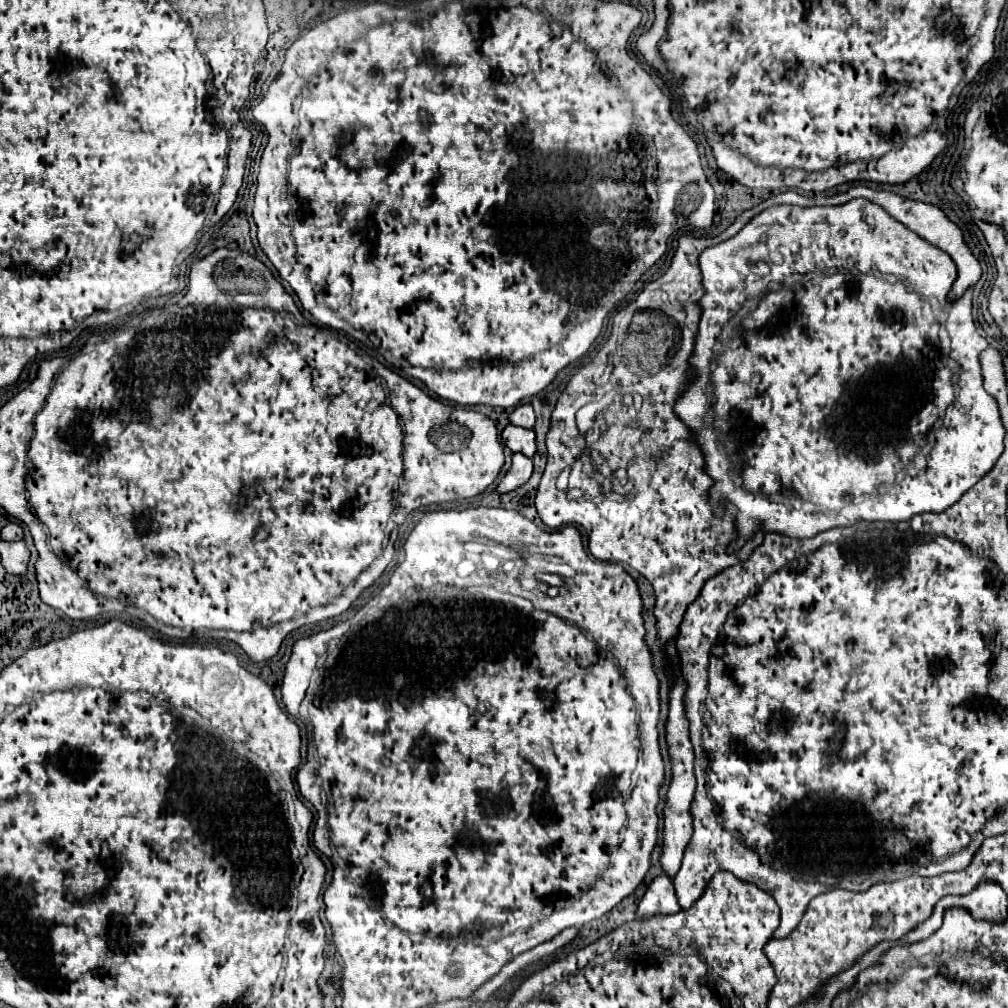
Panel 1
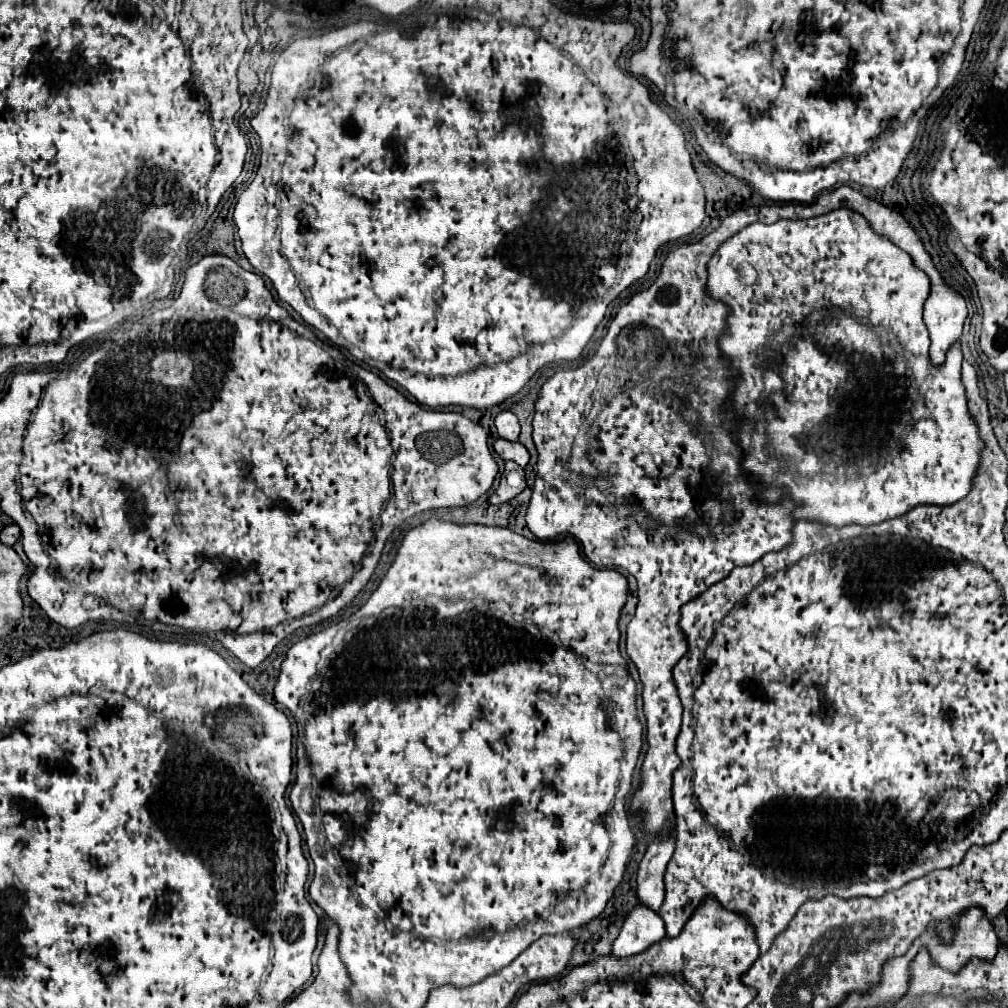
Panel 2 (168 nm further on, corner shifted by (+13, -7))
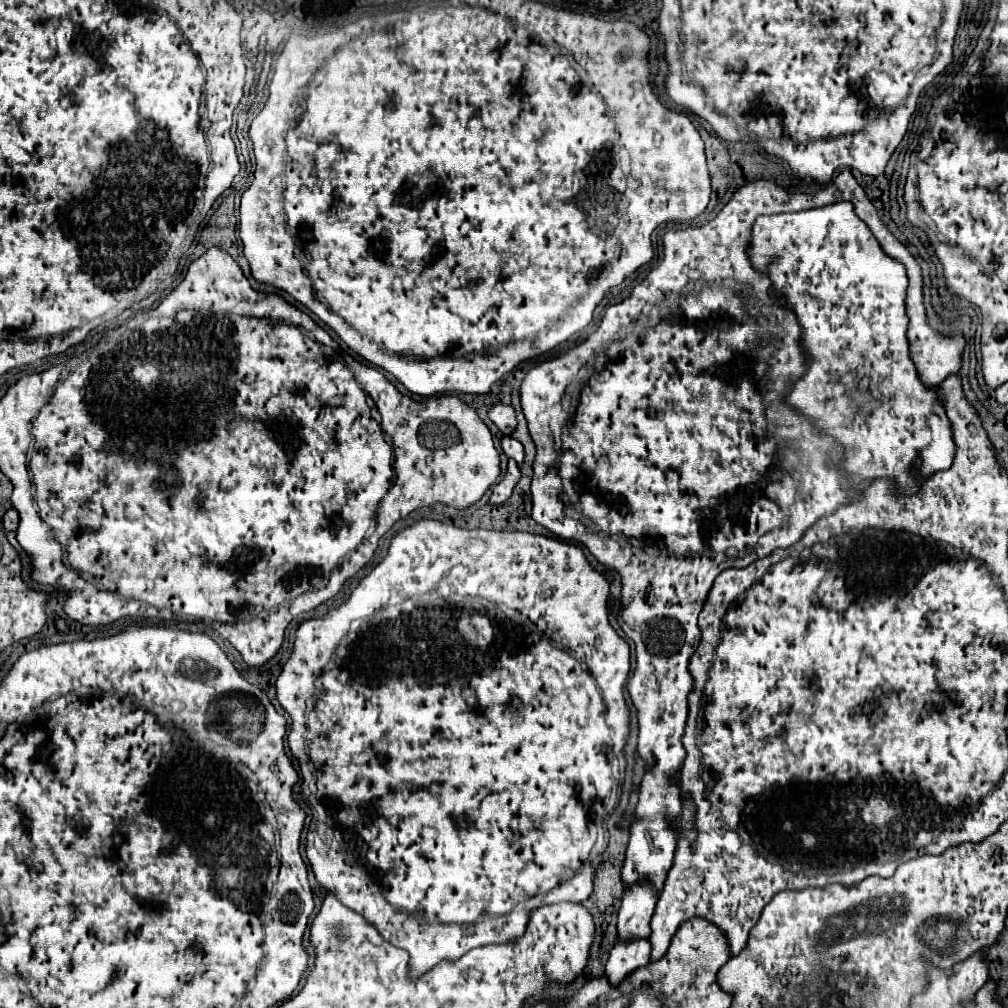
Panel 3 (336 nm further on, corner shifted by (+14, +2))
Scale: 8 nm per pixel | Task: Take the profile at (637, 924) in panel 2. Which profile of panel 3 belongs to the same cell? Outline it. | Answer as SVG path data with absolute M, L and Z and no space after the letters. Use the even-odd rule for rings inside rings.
M646 939L616 943L606 963L606 979L616 987L632 971L636 971L642 965L648 965L648 959L650 959L650 943Z

